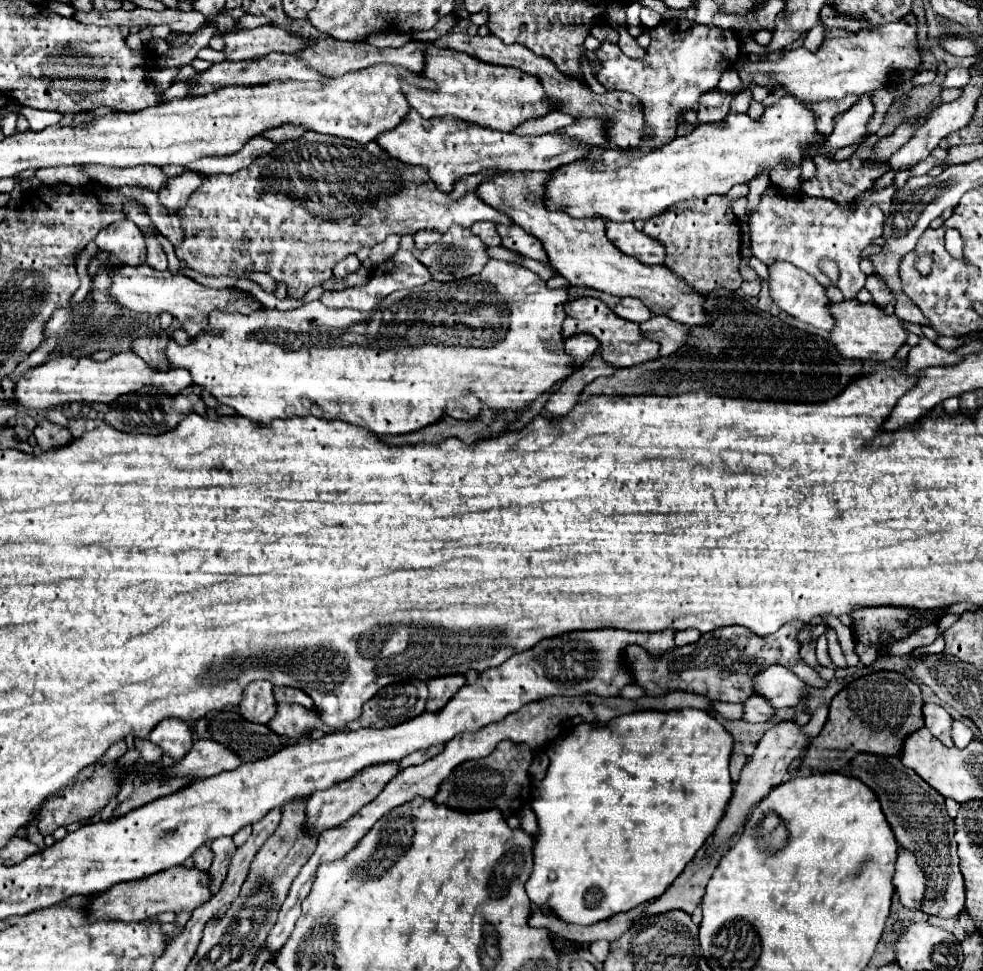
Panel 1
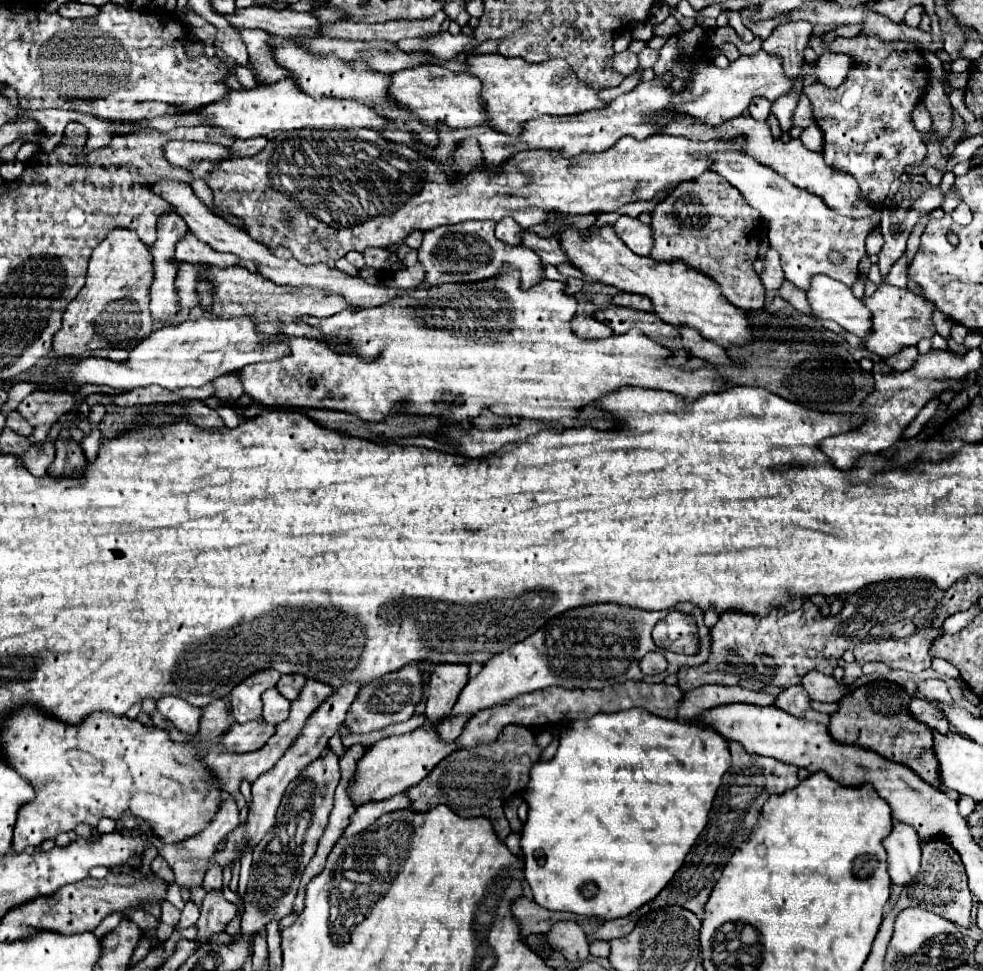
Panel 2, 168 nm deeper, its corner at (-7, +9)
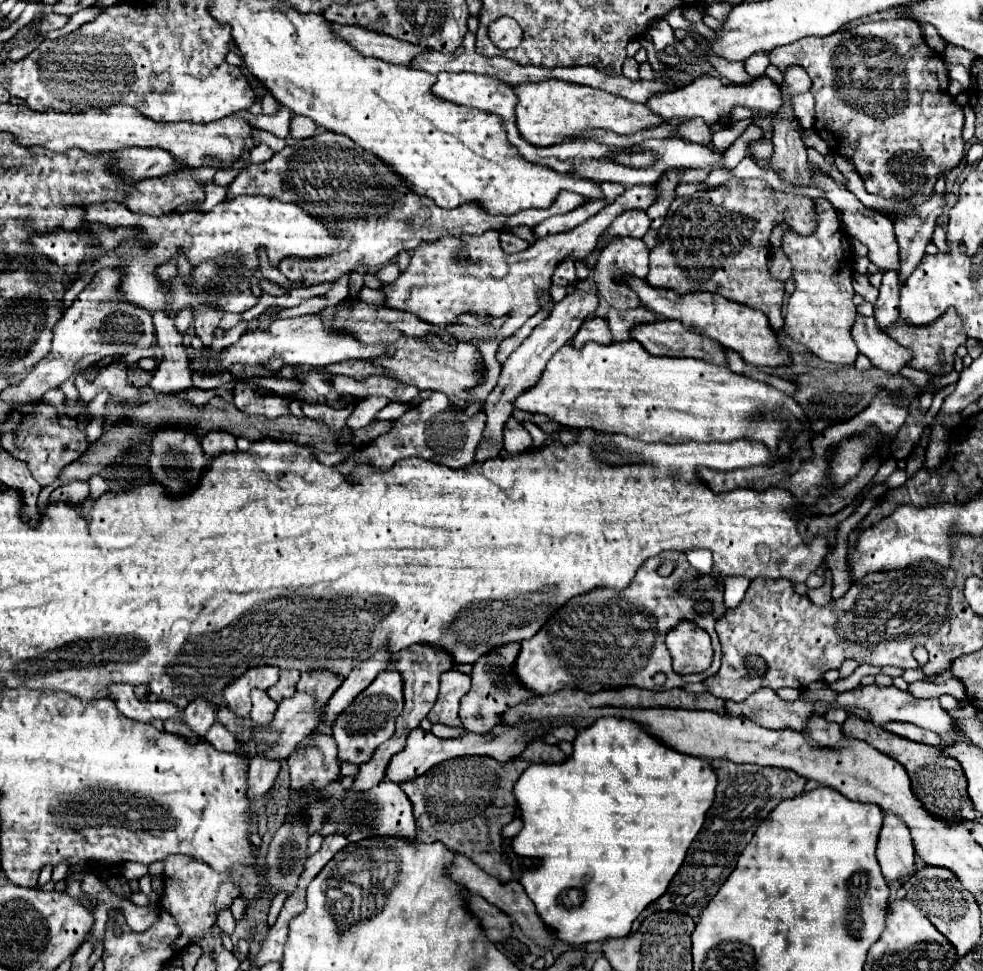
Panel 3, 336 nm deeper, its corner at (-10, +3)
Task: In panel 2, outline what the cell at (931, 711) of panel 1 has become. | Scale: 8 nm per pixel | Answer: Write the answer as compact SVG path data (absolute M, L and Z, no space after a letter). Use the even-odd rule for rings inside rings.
M912 698L908 710L914 718L918 718L920 722L926 722L926 726L930 726L932 730L938 730L940 734L948 734L950 722L948 722L946 714L942 714L942 710L934 702L928 702L922 698Z

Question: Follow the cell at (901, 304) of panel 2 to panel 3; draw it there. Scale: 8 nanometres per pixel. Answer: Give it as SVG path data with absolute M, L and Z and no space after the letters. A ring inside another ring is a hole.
M949 308L945 312L945 316L941 316L937 322L933 322L931 326L923 326L923 328L915 328L915 326L891 326L887 330L889 336L893 336L893 340L897 340L897 344L913 350L915 354L915 360L911 362L911 368L917 368L917 370L923 370L931 376L943 376L947 372L953 370L953 364L955 364L955 350L965 344L967 336L965 336L965 330L961 328L961 318L959 314Z

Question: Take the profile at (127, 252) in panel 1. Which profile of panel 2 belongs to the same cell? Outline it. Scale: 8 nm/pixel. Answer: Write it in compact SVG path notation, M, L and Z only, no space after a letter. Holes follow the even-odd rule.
M114 228L94 248L84 288L66 306L62 328L54 334L54 350L58 356L80 356L96 348L132 348L134 342L152 332L150 304L152 264L148 246L130 228Z

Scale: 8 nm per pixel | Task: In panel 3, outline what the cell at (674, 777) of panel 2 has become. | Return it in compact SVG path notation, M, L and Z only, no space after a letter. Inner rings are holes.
M619 718L597 720L591 728L585 728L583 732L577 734L573 748L575 748L573 756L567 762L563 762L563 764L533 764L517 780L513 794L515 794L517 808L519 808L517 816L521 818L523 828L513 836L511 848L519 858L531 858L533 860L533 866L523 870L519 882L523 884L527 896L533 900L533 904L537 908L537 916L541 916L541 922L549 930L555 932L557 940L561 940L565 944L581 946L581 944L599 942L605 938L629 936L633 920L667 890L671 878L675 876L675 872L679 870L679 866L685 860L689 844L693 842L693 838L697 836L697 832L703 826L705 812L713 804L713 792L717 786L717 776L711 770L709 760L693 758L693 756L685 756L681 752L675 752L675 750L667 748L665 744L661 744L659 740L655 740L653 736L649 736L645 730L637 728L637 724L633 724L629 720L619 720Z

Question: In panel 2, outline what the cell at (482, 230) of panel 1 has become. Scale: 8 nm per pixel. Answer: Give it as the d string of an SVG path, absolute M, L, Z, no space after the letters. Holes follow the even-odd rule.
M504 218L496 224L496 236L506 242L506 244L520 244L520 234L522 234L522 228L512 220L512 218Z

